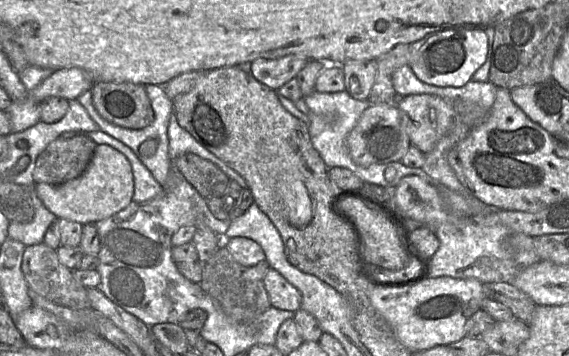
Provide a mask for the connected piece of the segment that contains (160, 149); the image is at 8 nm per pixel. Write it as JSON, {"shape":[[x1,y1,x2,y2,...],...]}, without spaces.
{"shape":[[147,84,145,85,145,89,154,111,154,121,151,125,143,129,128,129,105,120,93,105,91,89,79,95,77,100,85,108,92,120,100,127,101,131,128,146,136,154,140,161,150,170,156,180,165,187,167,186,167,181,173,169,173,161,169,156,168,138,169,122,173,113,173,101,167,96,164,91,164,87,162,86]]}

